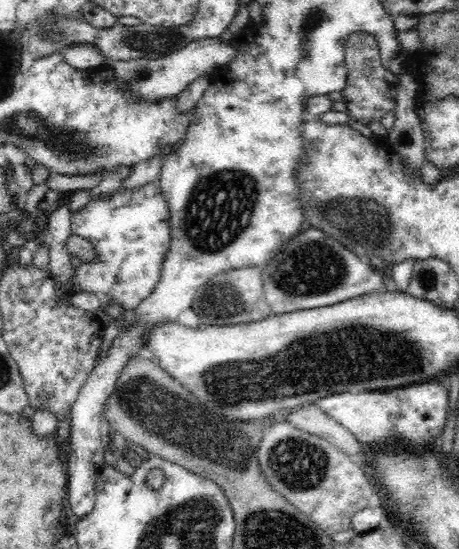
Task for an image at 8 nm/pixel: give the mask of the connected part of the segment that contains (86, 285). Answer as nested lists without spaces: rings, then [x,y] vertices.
[[[157,184],[135,191],[120,188],[112,196],[91,199],[84,209],[71,213],[72,232],[91,241],[98,253],[96,262],[83,262],[71,276],[76,290],[101,294],[105,303],[135,310],[159,282],[161,264],[171,248],[169,216],[165,197]]]

